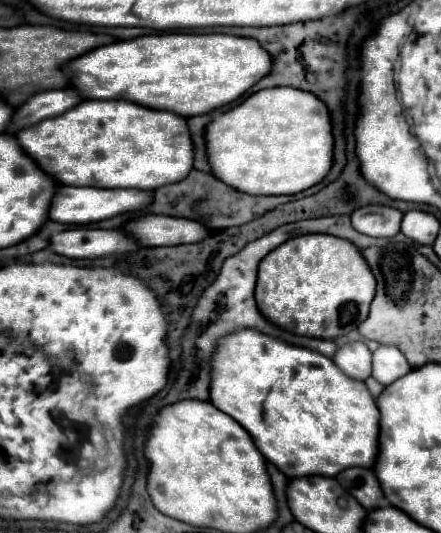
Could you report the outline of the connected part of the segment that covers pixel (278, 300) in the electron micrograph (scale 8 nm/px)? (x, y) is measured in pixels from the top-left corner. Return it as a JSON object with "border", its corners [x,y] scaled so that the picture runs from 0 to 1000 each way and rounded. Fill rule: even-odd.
{"border":[[[751,439],[669,443],[587,492],[578,559],[605,600],[678,630],[764,634],[810,615],[837,589],[850,522],[796,450]]]}

